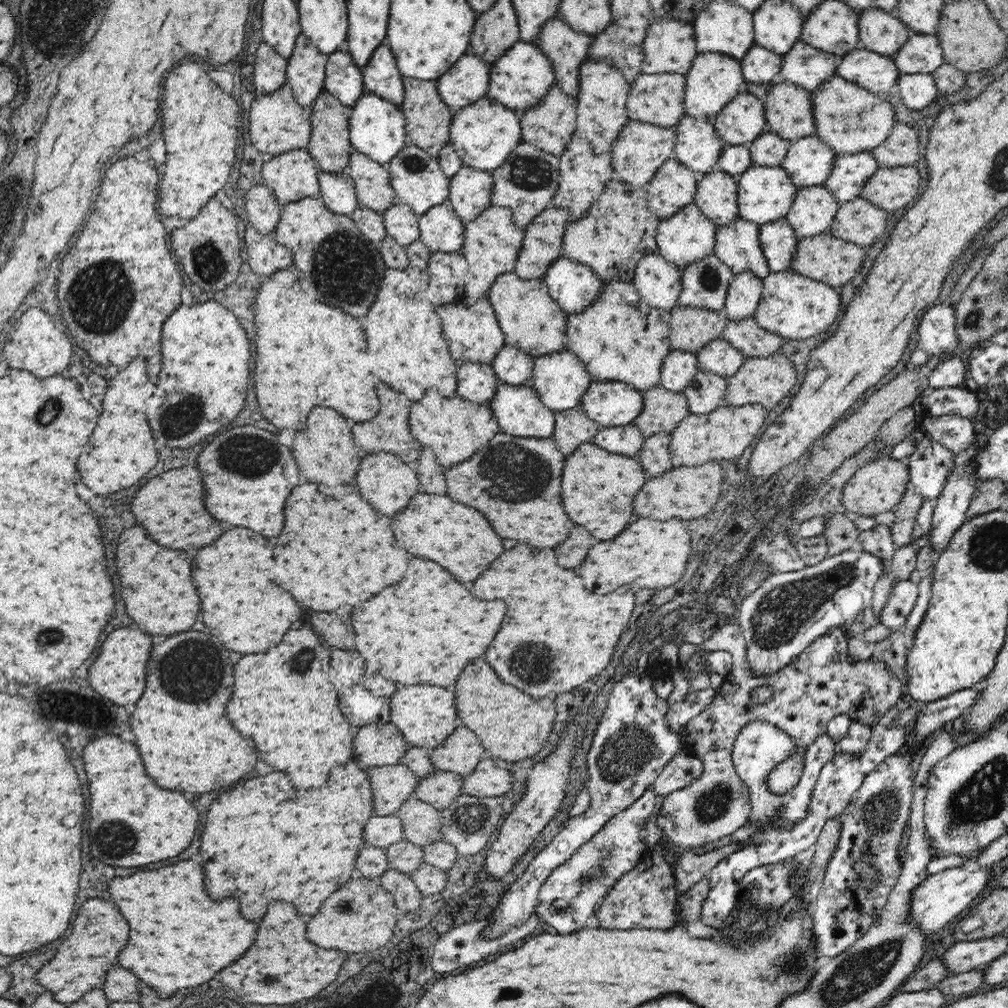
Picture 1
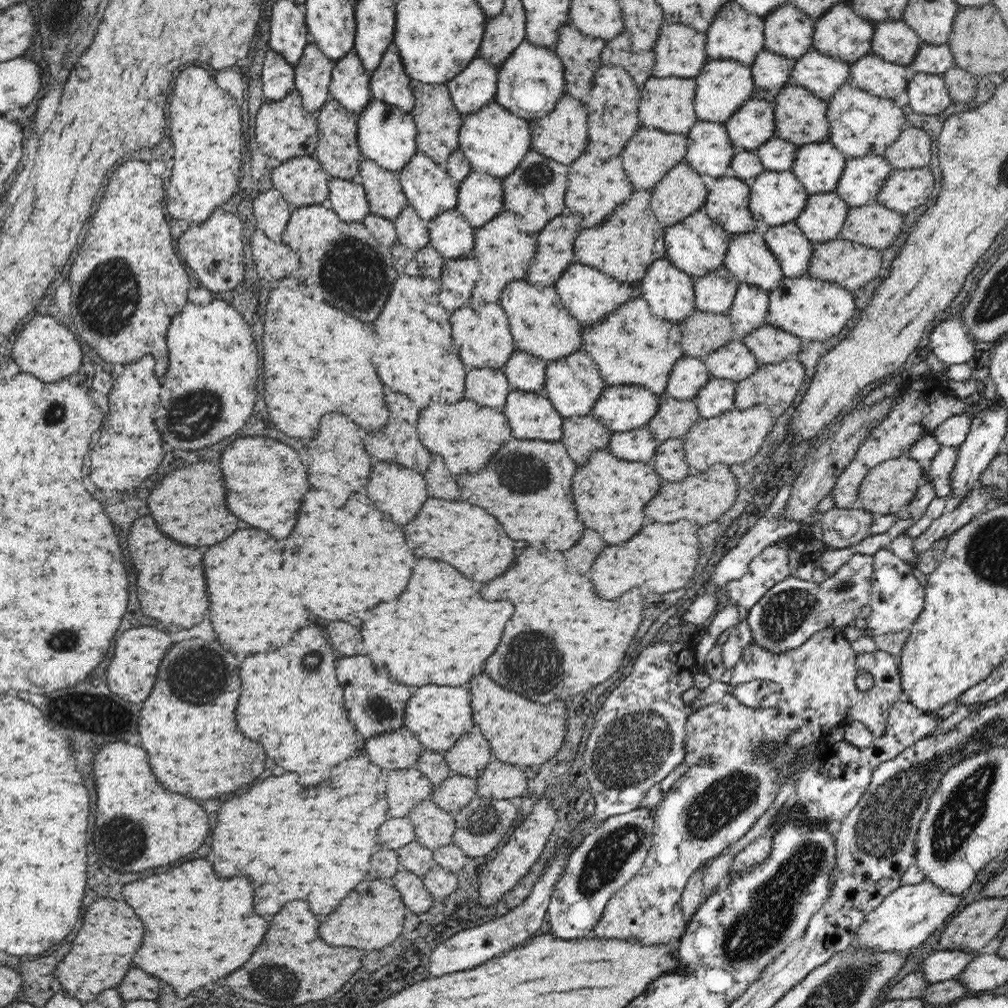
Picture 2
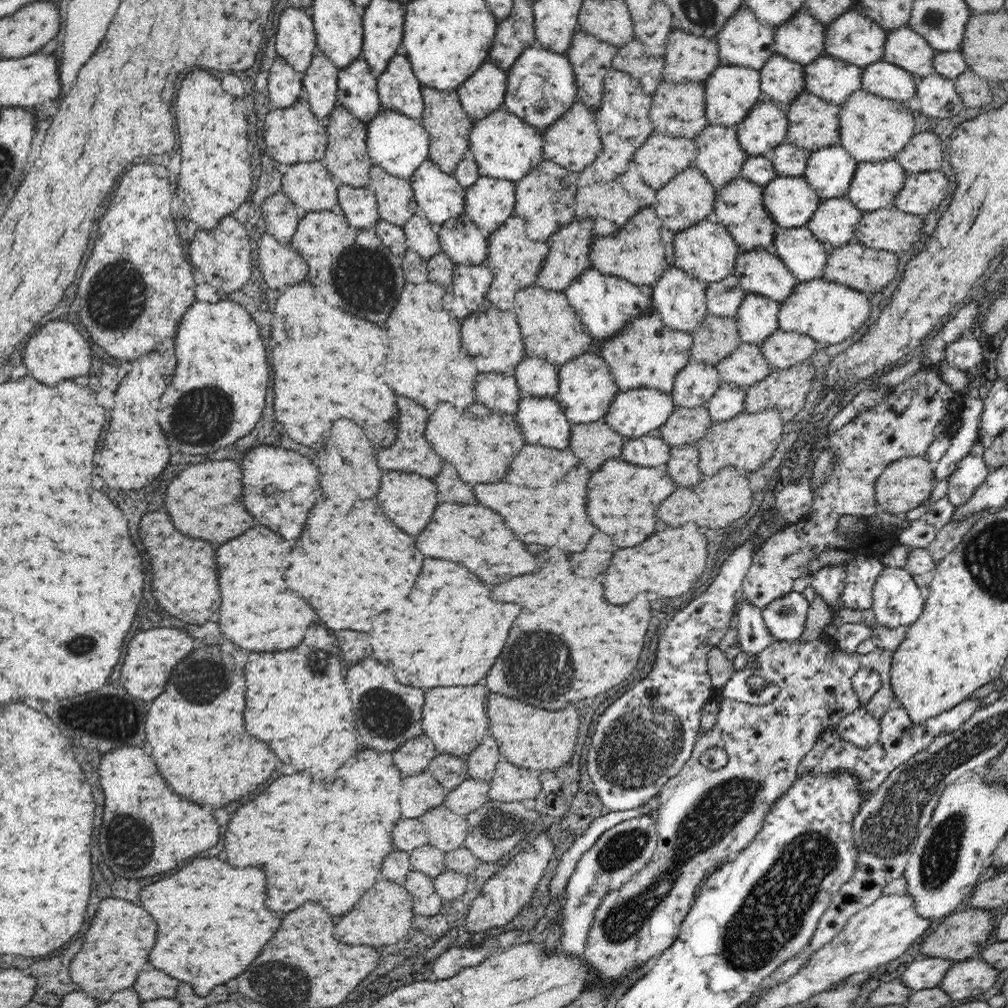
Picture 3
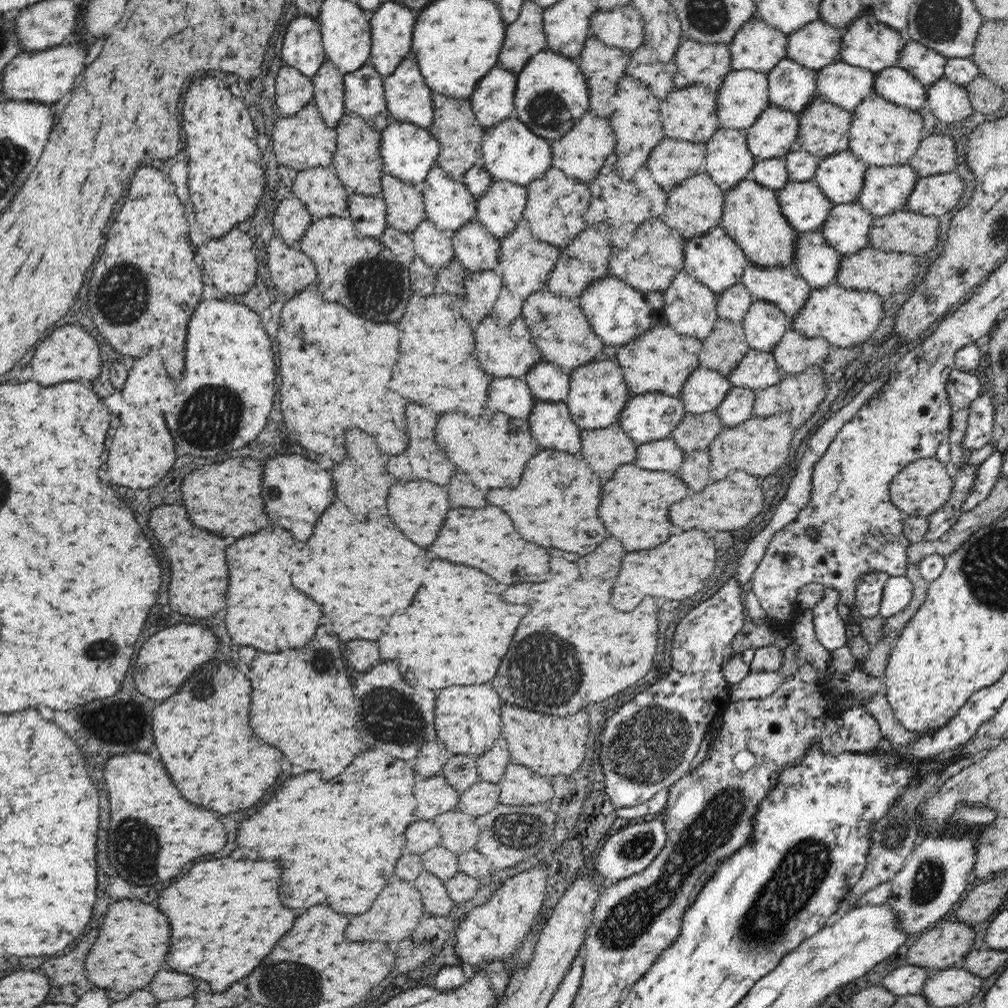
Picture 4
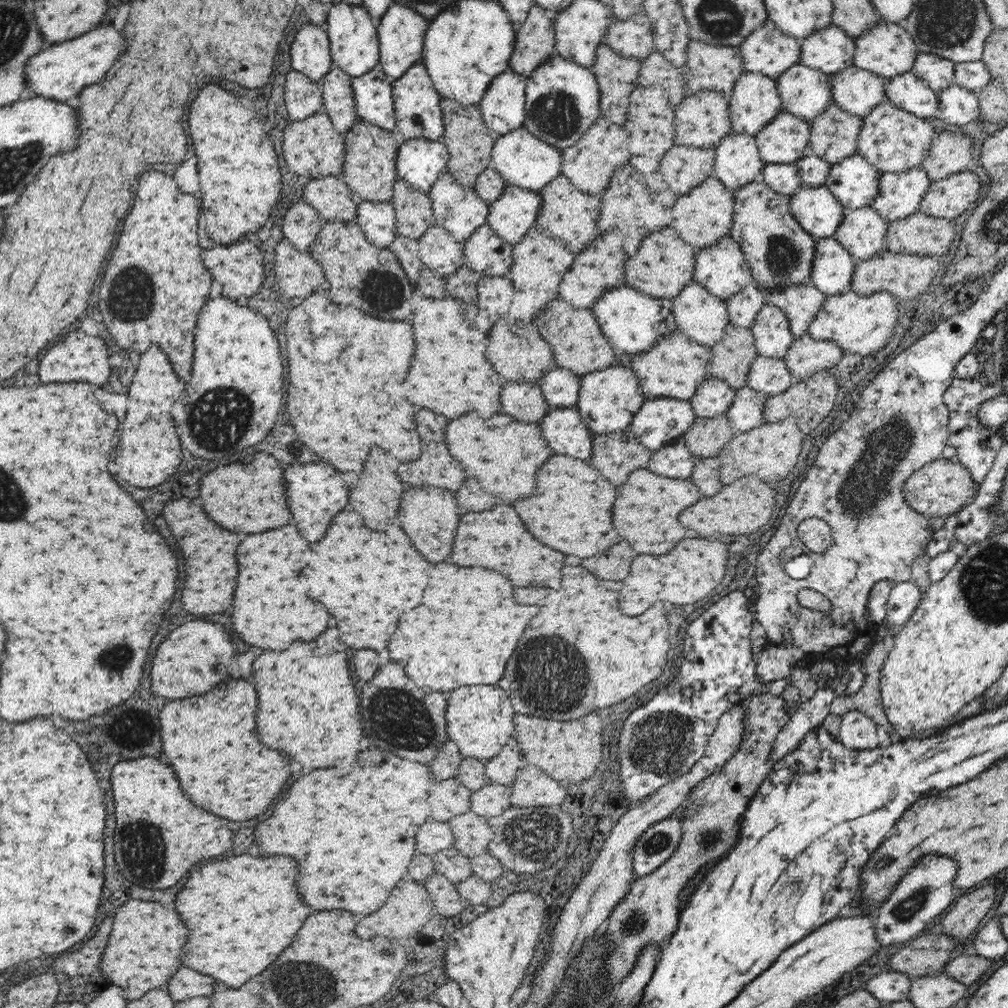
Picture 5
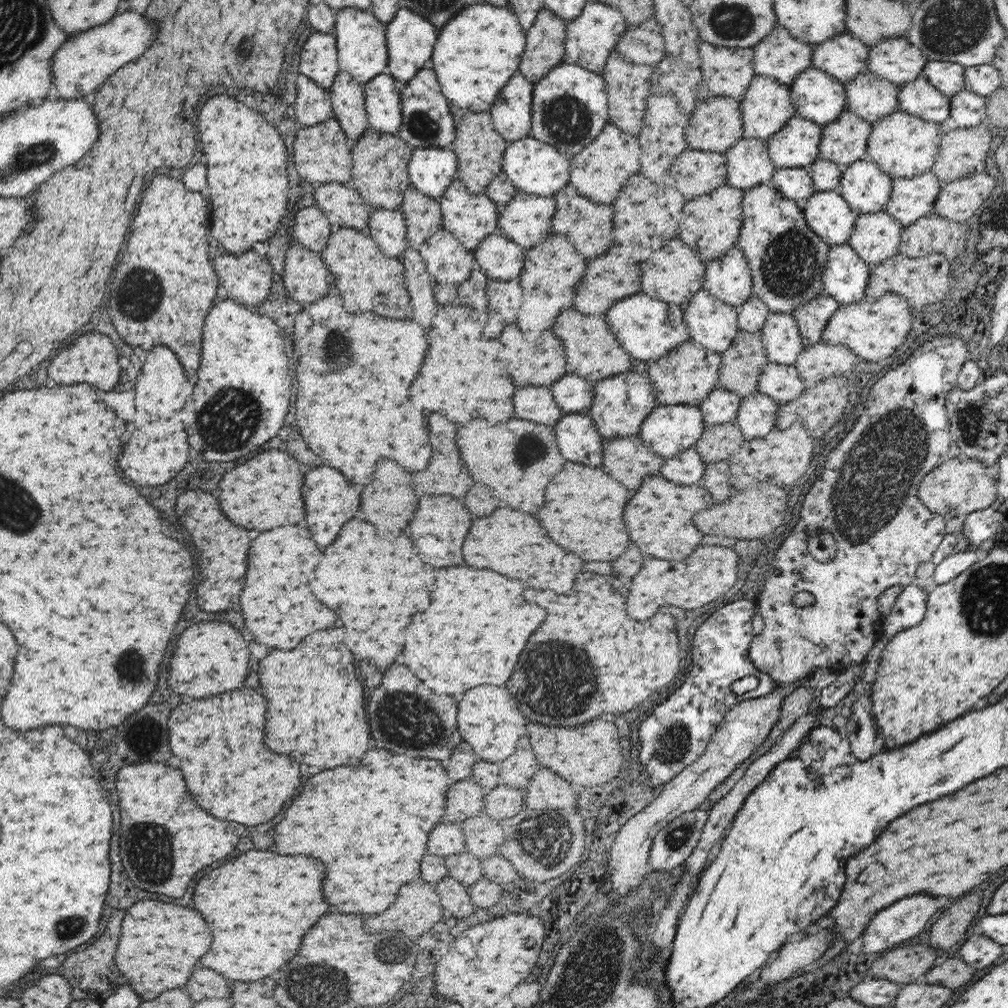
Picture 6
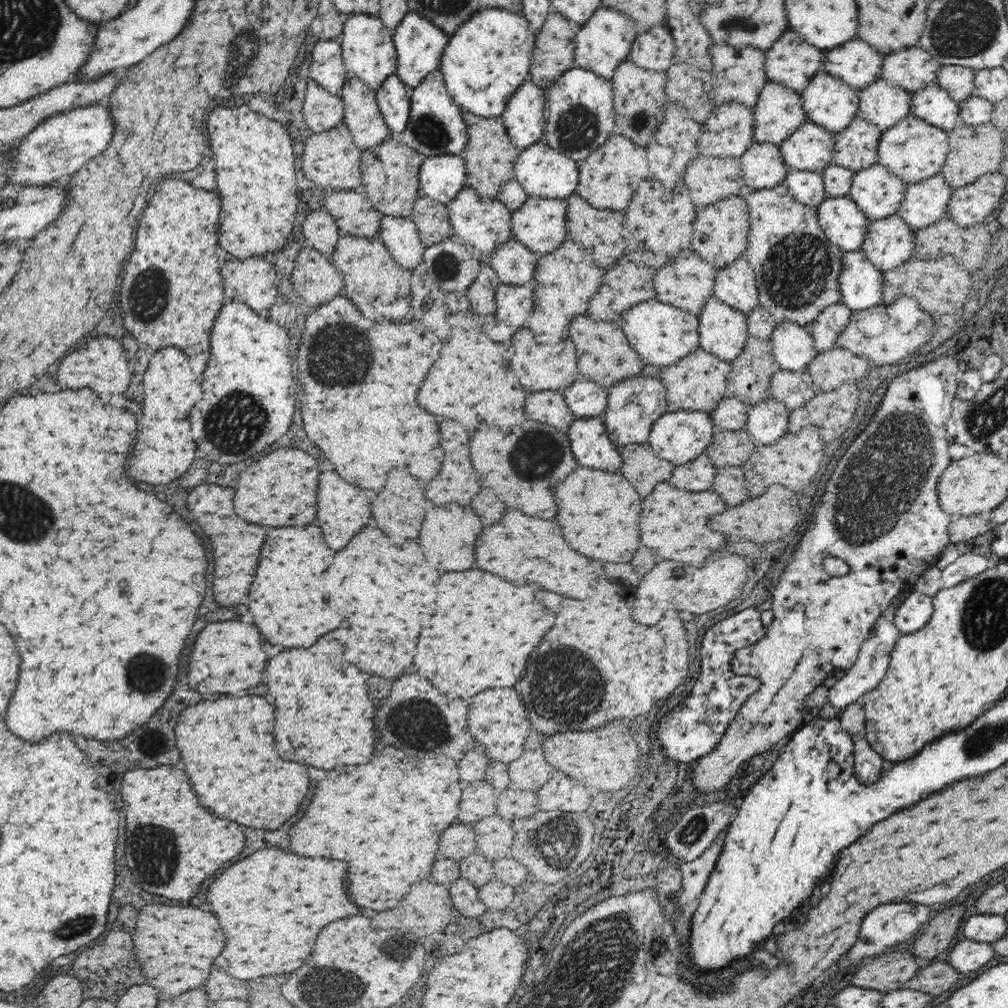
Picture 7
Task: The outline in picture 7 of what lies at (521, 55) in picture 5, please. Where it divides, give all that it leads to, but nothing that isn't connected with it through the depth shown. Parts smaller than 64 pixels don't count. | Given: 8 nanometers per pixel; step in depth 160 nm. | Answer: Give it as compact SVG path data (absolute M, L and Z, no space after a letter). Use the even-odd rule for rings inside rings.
M556 12L544 21L542 30L536 34L536 46L529 70L529 78L542 89L549 89L575 64L575 38L577 26Z

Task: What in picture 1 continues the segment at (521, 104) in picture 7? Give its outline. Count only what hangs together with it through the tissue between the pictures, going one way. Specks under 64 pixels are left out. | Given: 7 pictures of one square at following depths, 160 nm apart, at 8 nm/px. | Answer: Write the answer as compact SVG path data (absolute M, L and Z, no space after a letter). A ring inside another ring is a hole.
M462 56L456 66L437 78L442 100L455 112L487 96L492 64L480 57Z

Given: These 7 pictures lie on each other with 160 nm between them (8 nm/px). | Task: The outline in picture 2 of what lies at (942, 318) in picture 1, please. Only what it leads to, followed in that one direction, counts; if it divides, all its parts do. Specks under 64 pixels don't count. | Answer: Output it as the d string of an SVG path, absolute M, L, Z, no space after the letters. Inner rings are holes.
M960 314L938 324L929 340L931 350L944 364L967 363L976 352L974 338L967 333Z

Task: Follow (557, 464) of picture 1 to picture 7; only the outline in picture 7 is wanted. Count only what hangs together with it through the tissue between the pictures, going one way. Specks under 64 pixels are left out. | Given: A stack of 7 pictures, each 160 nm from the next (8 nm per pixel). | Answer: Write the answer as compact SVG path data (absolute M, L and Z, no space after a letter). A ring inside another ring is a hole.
M580 466L576 474L570 474L556 486L556 504L558 504L558 522L562 522L566 542L570 542L572 548L578 548L582 554L596 560L620 564L620 562L630 562L634 552L640 548L638 518L642 512L642 498L624 476Z

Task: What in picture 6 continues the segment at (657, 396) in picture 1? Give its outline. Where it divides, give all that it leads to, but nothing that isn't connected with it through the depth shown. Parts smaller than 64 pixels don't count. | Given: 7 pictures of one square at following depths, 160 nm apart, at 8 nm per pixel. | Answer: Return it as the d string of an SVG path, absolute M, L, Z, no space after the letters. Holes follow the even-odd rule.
M736 423L719 424L706 426L694 448L704 462L718 462L726 460L740 442L744 442L744 435Z

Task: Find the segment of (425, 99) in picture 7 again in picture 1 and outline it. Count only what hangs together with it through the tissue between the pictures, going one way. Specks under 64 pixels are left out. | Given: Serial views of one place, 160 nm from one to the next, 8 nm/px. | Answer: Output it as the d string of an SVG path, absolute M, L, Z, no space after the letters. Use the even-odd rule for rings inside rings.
M382 44L374 51L368 64L362 68L363 84L368 92L401 106L404 100L403 76L388 44Z

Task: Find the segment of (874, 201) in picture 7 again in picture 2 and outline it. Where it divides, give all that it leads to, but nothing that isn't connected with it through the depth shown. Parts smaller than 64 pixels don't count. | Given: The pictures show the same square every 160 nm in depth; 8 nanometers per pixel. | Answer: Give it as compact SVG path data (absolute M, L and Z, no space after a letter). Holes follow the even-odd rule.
M828 140L808 144L798 149L793 173L809 195L834 193L846 170L847 160L848 158Z

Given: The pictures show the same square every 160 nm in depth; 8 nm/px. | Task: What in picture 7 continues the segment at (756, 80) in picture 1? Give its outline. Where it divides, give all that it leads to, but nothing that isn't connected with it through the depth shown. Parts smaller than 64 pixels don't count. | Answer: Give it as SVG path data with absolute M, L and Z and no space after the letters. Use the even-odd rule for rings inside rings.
M827 72L815 74L800 93L807 120L832 134L843 131L860 116L859 91Z

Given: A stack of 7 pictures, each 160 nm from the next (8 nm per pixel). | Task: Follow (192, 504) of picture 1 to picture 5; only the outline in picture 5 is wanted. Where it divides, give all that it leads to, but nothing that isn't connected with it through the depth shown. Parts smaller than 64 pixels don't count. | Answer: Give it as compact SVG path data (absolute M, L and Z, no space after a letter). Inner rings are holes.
M258 452L256 456L250 456L246 460L240 464L216 468L202 478L200 500L206 514L210 514L210 518L218 522L218 526L236 534L256 534L290 524L292 512L286 500L282 464L274 456L264 452Z

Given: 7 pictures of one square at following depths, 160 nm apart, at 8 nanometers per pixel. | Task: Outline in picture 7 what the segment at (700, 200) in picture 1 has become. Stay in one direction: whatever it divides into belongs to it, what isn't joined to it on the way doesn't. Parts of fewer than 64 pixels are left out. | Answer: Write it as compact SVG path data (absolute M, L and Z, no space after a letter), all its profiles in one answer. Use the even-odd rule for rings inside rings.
M785 184L769 189L751 190L743 198L749 210L750 230L745 257L754 268L760 306L768 309L779 324L790 321L805 327L830 305L841 302L839 278L842 278L844 252L830 242L818 222L817 209L797 202Z

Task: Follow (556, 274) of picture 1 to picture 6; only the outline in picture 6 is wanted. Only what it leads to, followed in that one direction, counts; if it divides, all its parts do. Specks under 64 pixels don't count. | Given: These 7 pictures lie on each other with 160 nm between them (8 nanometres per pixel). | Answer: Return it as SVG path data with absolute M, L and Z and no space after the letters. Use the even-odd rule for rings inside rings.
M644 292L615 302L606 311L606 318L617 341L636 360L648 363L657 361L668 355L671 350L677 349L683 342L690 340L684 307L655 299Z

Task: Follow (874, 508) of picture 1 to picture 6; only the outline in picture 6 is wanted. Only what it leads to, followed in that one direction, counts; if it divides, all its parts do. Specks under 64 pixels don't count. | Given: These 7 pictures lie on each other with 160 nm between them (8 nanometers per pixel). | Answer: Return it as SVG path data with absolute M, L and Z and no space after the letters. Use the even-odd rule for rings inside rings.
M959 456L945 460L922 479L918 498L934 513L947 519L984 510L997 497L997 479L992 472L993 469L977 458Z

